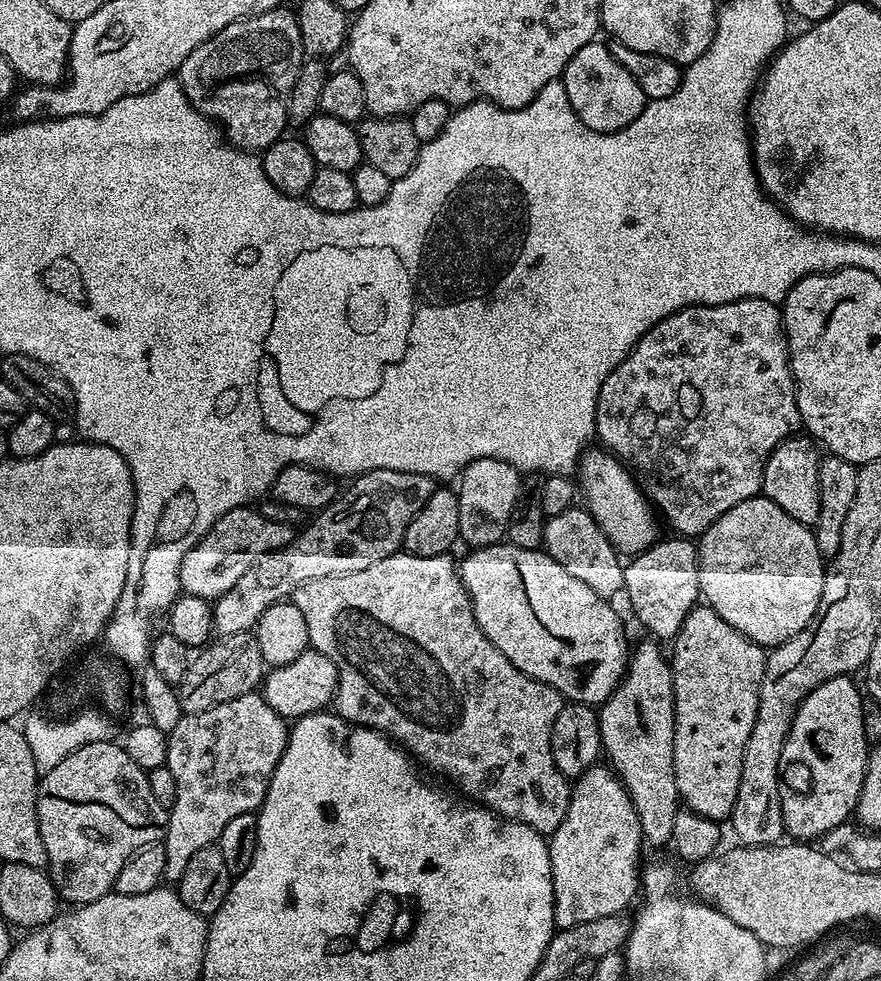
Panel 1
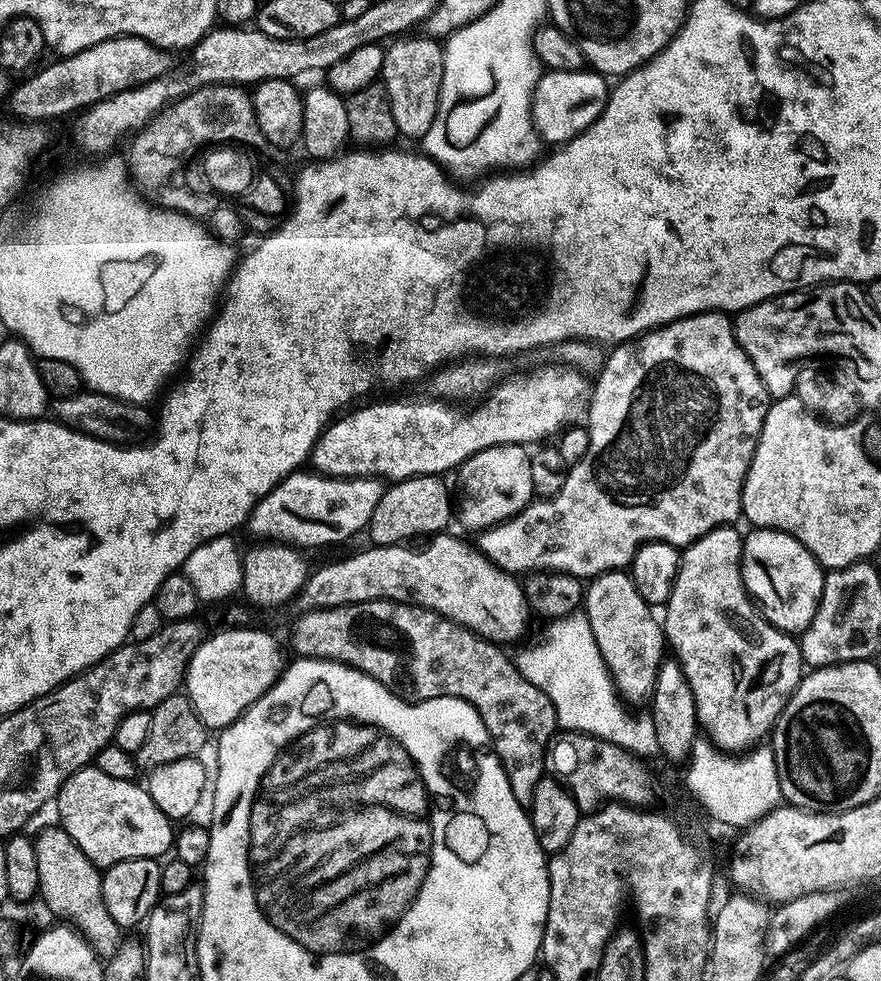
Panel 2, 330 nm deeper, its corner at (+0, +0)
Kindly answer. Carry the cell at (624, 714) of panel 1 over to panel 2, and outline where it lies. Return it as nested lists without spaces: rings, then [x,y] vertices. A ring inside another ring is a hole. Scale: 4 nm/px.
[[[621,570],[591,577],[586,584],[582,611],[589,618],[617,693],[628,702],[647,701],[652,695],[658,666],[666,659],[666,637],[661,621],[652,617],[653,609],[638,594],[631,575]]]

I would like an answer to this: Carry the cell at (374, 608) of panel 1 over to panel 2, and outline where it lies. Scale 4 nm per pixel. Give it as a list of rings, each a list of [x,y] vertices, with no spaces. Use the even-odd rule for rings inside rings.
[[[367,600],[337,608],[315,608],[312,612],[300,612],[292,628],[292,648],[300,658],[336,660],[359,672],[373,676],[397,696],[413,702],[429,700],[431,696],[462,698],[478,710],[486,726],[492,746],[506,770],[510,790],[522,805],[529,805],[534,798],[534,786],[546,774],[546,757],[557,735],[558,727],[554,706],[550,698],[517,670],[513,657],[507,656],[501,645],[483,640],[469,628],[455,624],[447,616],[439,616],[419,604],[400,604],[396,600]]]

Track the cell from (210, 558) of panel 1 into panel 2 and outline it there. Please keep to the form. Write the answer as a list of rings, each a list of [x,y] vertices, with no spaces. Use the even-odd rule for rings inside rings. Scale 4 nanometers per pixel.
[[[297,470],[290,473],[277,488],[270,490],[270,494],[266,494],[257,502],[248,516],[246,528],[256,535],[257,541],[291,544],[301,550],[340,544],[359,532],[361,535],[367,529],[370,514],[374,514],[374,506],[378,506],[378,498],[382,498],[384,489],[385,485],[375,478],[321,476],[315,470]]]

